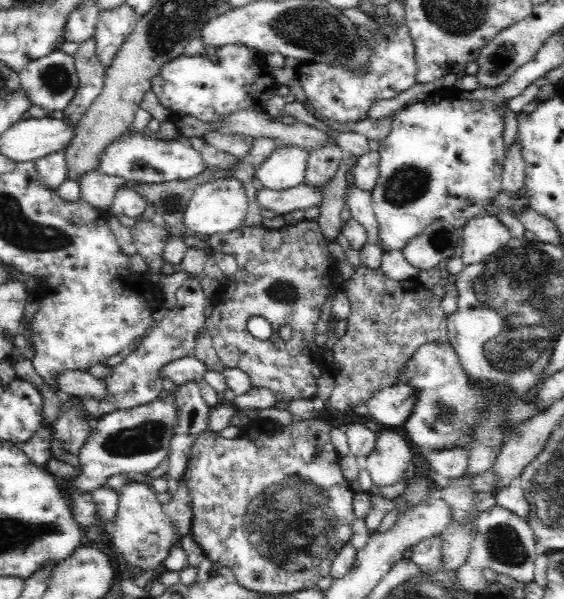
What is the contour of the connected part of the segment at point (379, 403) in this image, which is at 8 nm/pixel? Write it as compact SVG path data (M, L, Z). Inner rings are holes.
M397 381L377 391L365 405L365 411L385 428L404 425L417 402L417 391Z

